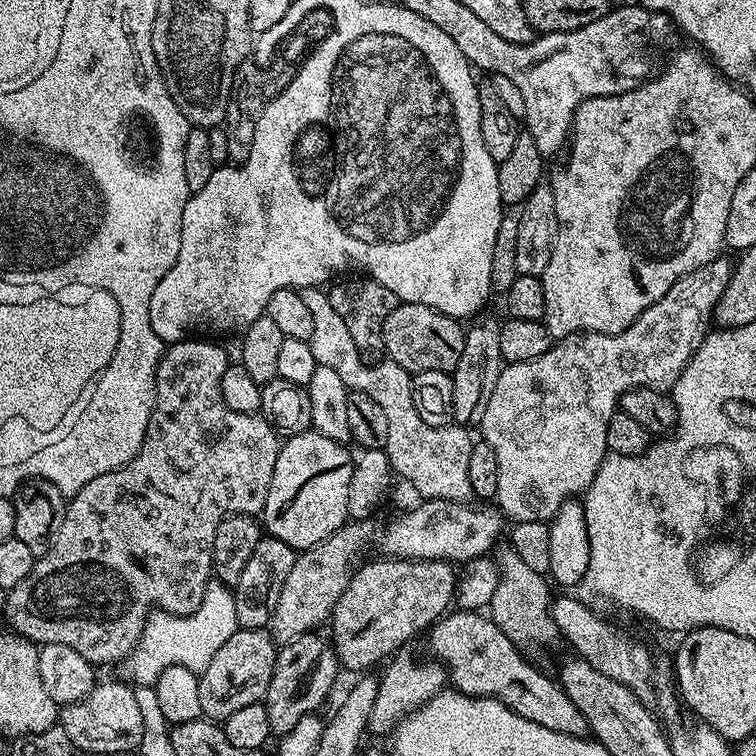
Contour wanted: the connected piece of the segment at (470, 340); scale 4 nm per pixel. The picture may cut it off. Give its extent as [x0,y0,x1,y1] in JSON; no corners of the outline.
[450,316,502,426]

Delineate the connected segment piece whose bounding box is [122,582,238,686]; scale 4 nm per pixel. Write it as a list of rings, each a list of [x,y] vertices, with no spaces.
[[[212,582],[194,614],[171,616],[169,612],[153,611],[144,624],[140,640],[128,659],[123,661],[122,669],[129,676],[127,679],[136,686],[155,685],[166,666],[186,666],[197,674],[206,670],[210,658],[214,658],[214,654],[218,654],[218,649],[226,643],[224,636],[230,638],[230,634],[238,630],[232,593],[229,585]]]

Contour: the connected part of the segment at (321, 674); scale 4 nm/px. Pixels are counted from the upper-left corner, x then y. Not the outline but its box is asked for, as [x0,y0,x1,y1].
[263,631,338,737]

